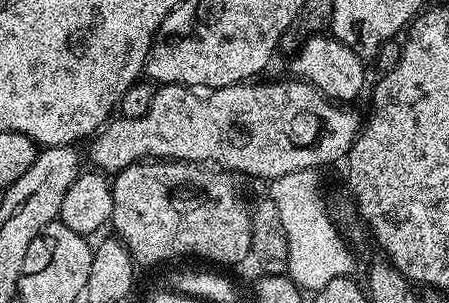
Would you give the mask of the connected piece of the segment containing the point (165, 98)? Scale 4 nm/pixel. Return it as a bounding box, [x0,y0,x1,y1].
[90,77,361,181]

